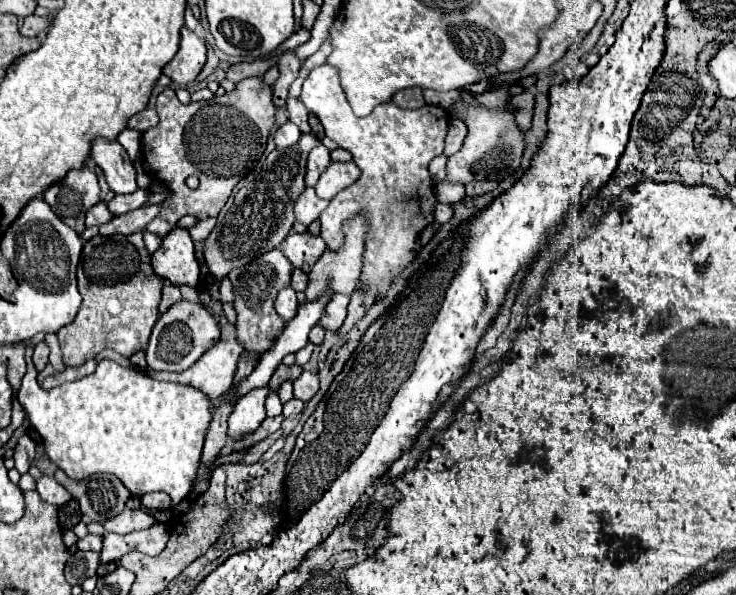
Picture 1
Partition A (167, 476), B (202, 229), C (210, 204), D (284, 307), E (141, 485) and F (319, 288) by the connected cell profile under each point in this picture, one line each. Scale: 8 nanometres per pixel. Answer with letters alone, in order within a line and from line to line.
A E
B
C
D
F

